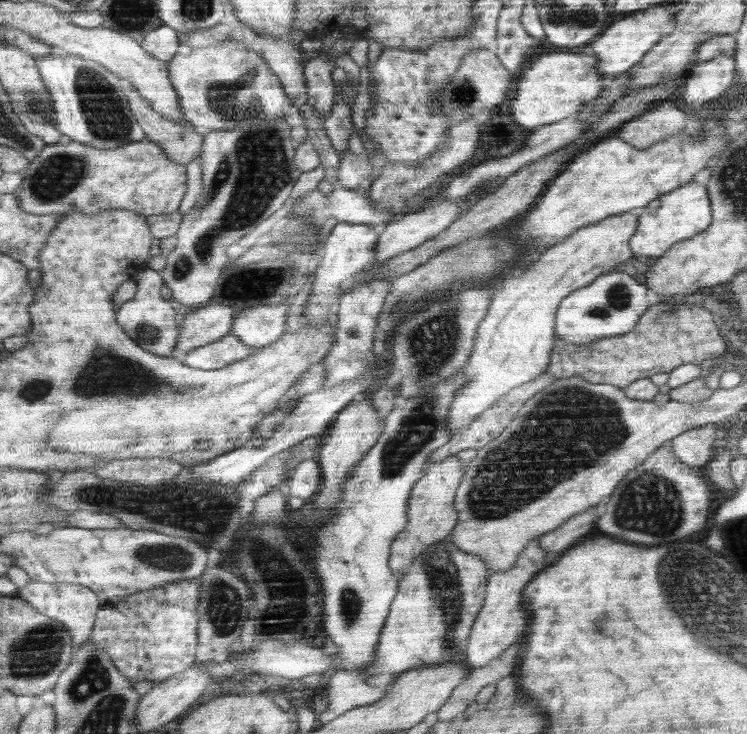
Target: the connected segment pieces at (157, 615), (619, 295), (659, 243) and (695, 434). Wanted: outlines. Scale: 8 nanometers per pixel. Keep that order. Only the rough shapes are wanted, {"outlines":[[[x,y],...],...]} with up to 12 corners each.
{"outlines":[[[200,578],[99,611],[94,643],[131,682],[197,660]],[[614,270],[570,293],[557,339],[586,347],[637,328],[652,292]],[[709,171],[639,211],[629,241],[651,262],[713,222]],[[715,425],[686,430],[672,440],[674,454],[703,468],[718,443]]]}

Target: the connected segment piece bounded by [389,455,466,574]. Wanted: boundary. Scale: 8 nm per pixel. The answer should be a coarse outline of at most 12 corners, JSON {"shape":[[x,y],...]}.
{"shape":[[454,455],[414,484],[389,562],[404,570],[452,534],[466,467]]}

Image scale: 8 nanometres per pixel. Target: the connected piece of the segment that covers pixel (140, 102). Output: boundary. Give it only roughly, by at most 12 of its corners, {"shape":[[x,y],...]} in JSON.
{"shape":[[134,85],[128,98],[146,138],[172,161],[199,158],[203,131],[152,109]]}

